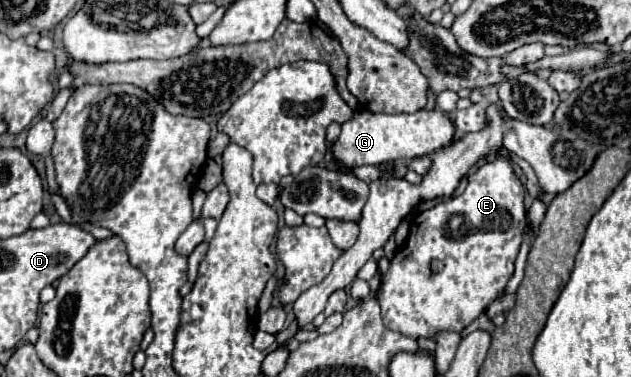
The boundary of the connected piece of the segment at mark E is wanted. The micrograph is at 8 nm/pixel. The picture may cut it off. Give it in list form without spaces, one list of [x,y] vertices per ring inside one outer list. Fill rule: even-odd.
[[[498,157],[492,163],[482,165],[474,173],[468,175],[468,187],[462,195],[440,201],[436,207],[416,215],[410,225],[410,233],[404,245],[398,247],[394,259],[390,261],[390,269],[382,277],[382,287],[376,291],[376,299],[382,309],[382,323],[408,335],[412,339],[426,337],[434,339],[438,331],[462,331],[480,313],[488,309],[488,305],[504,291],[506,283],[514,275],[514,261],[522,243],[522,231],[526,221],[524,209],[524,185],[516,177],[512,163],[504,157]],[[438,259],[442,261],[442,269],[438,273],[432,271],[430,263]],[[398,267],[398,275],[406,287],[394,287],[394,271]]]

